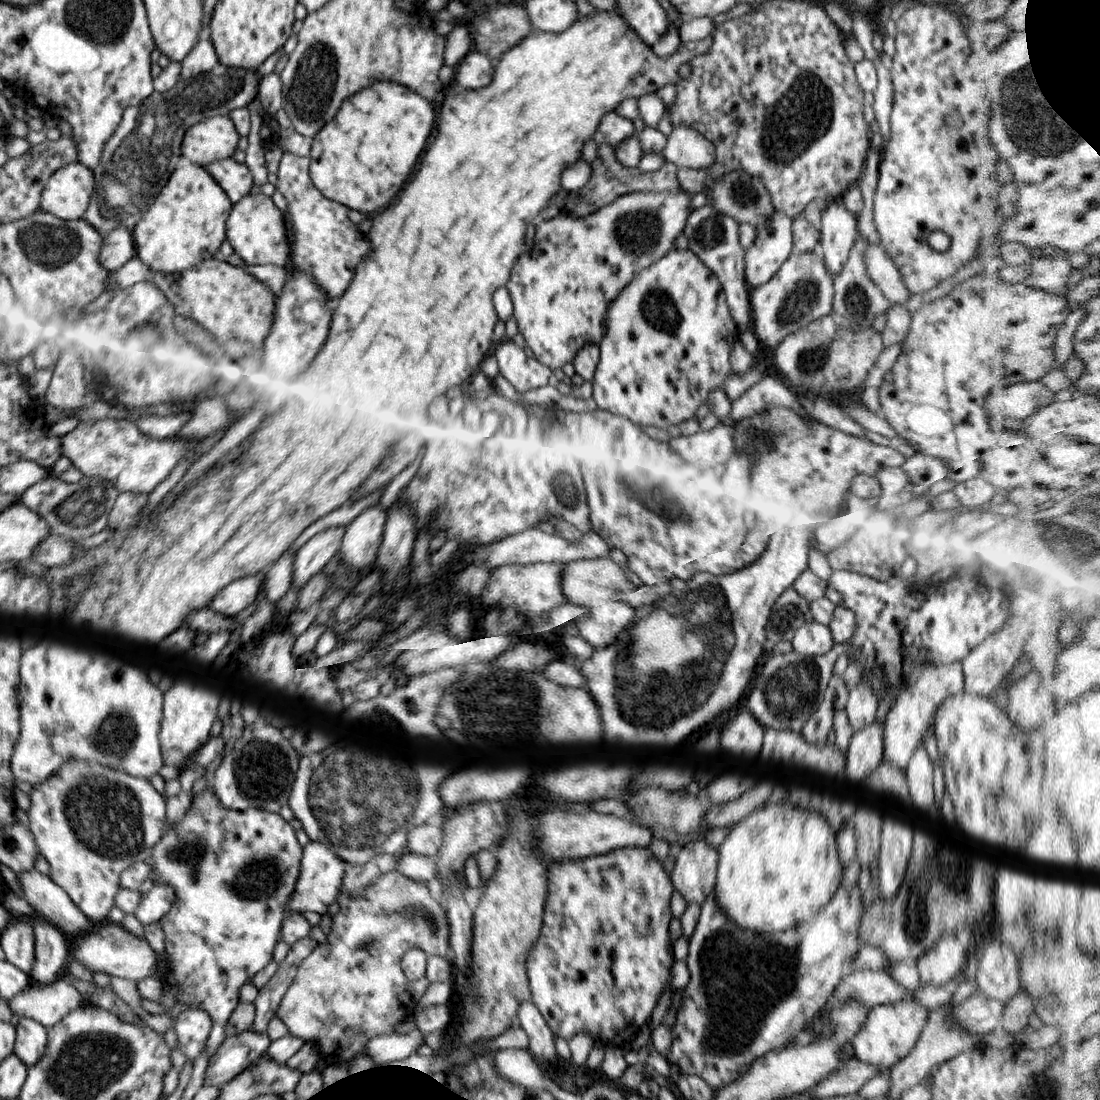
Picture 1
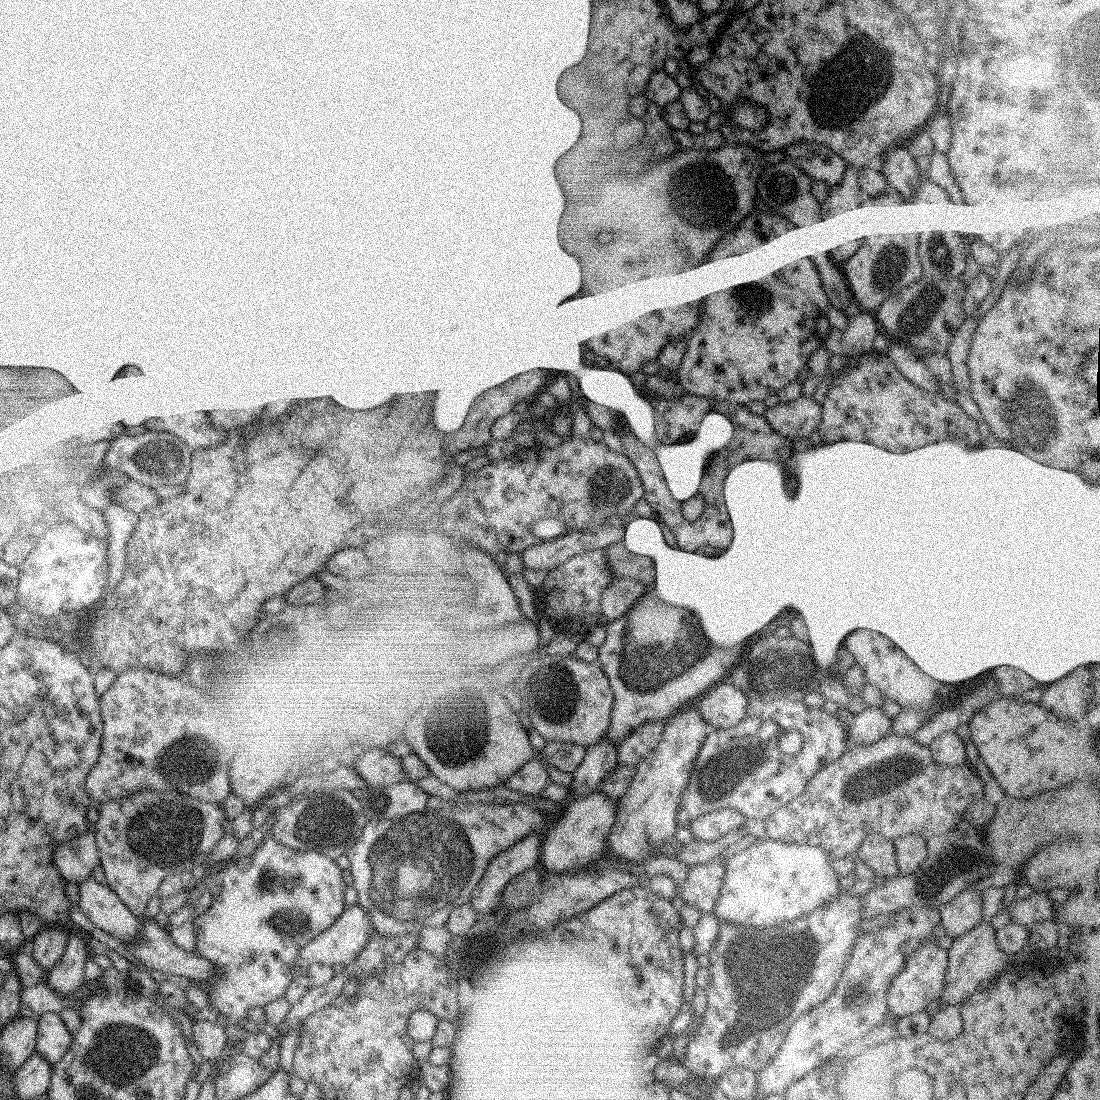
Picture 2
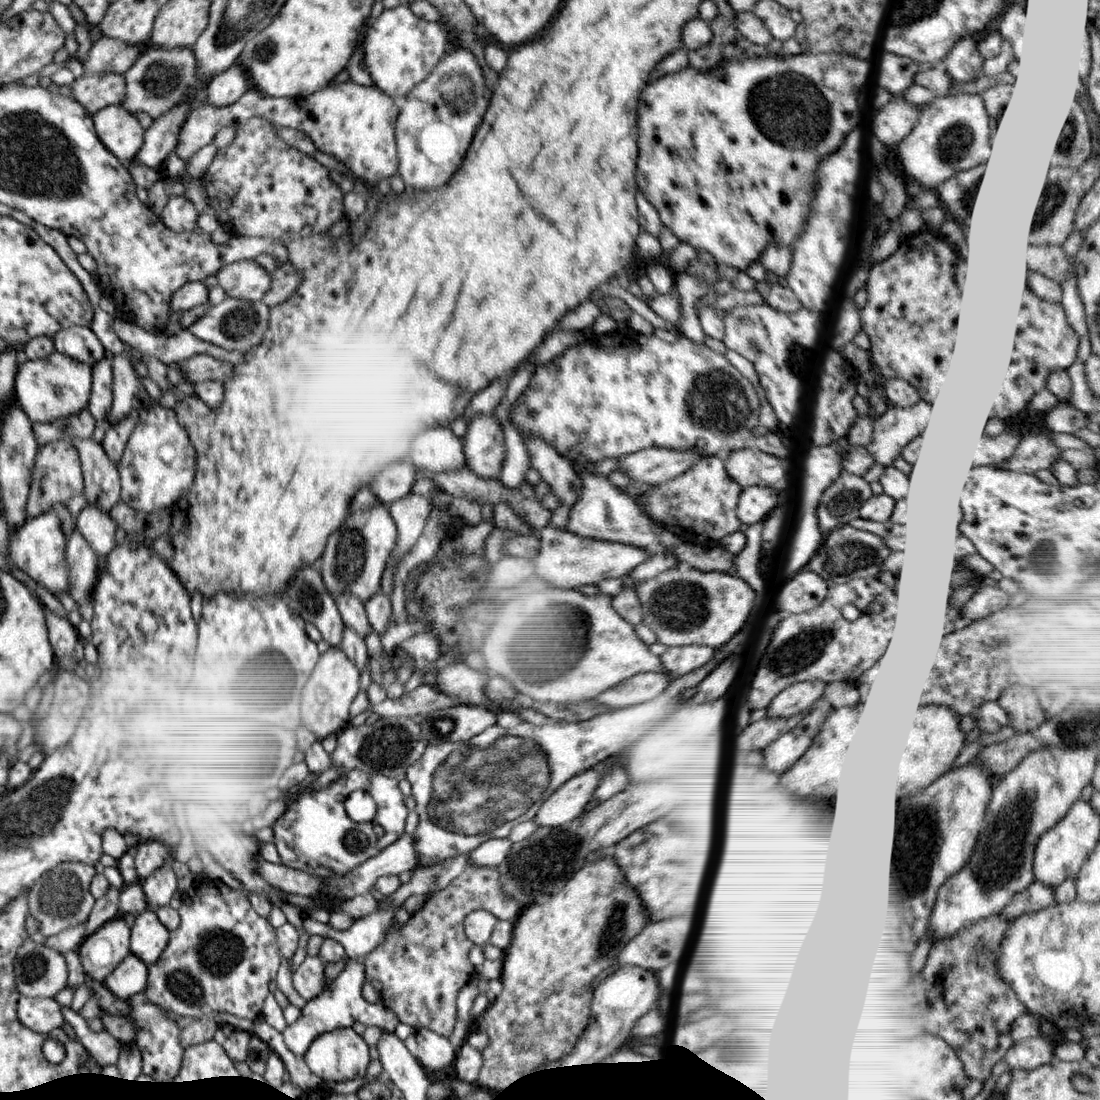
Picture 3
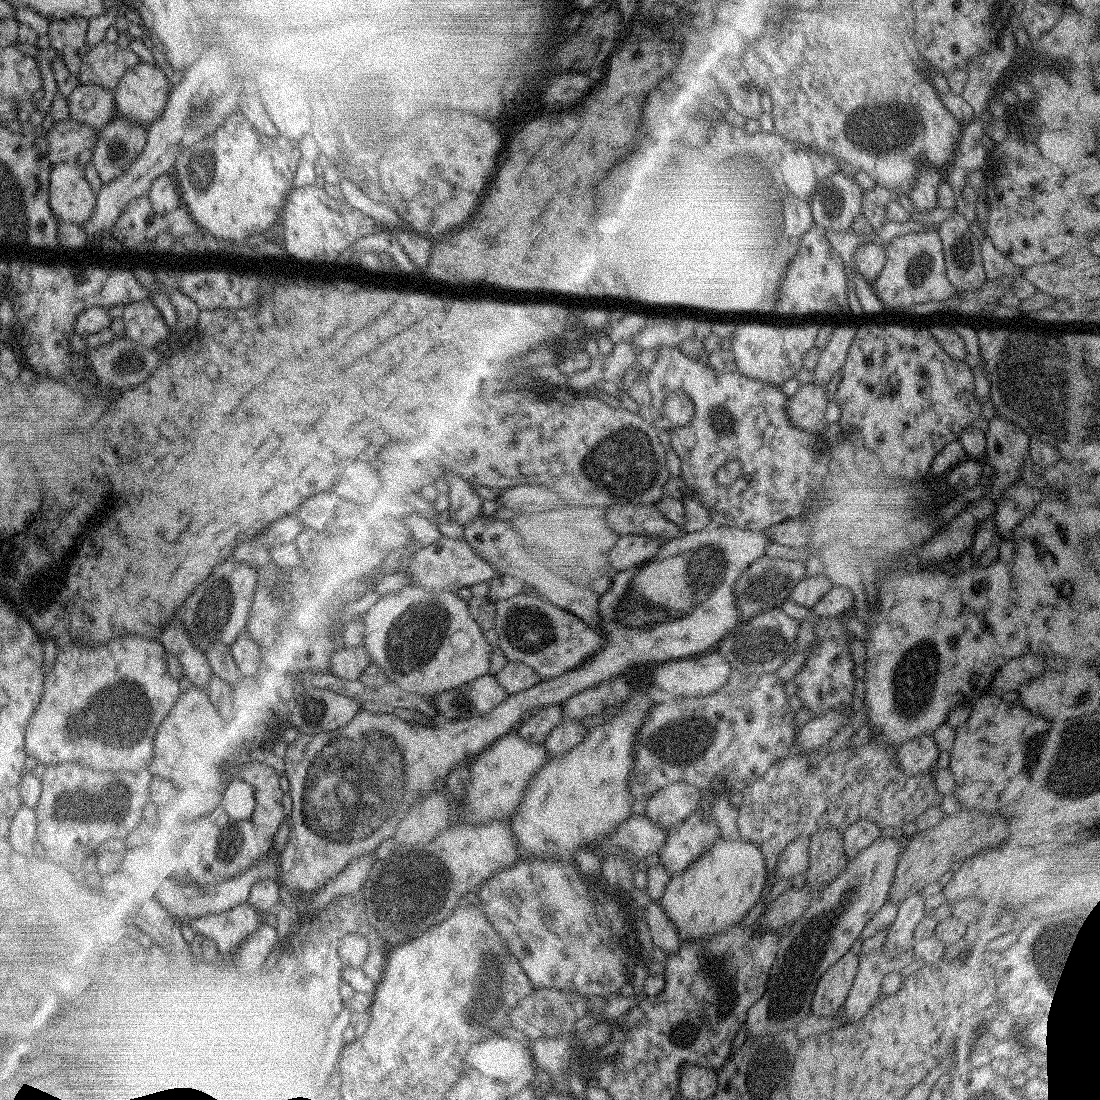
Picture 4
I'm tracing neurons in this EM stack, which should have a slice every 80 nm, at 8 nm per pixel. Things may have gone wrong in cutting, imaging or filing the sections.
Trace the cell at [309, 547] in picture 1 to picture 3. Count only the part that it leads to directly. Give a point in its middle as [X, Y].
[484, 445]

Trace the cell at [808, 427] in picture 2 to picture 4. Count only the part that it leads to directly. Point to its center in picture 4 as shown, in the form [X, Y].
[808, 408]

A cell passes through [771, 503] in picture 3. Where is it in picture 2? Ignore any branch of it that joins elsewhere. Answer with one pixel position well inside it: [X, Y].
[622, 595]

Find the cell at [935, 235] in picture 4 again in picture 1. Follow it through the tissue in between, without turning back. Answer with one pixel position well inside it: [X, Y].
[802, 290]

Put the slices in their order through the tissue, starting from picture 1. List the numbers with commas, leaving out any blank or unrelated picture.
1, 2, 3, 4

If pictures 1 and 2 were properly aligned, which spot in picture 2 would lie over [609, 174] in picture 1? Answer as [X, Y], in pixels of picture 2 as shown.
[661, 139]

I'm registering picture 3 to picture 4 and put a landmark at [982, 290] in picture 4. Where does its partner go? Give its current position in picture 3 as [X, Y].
[1090, 164]

